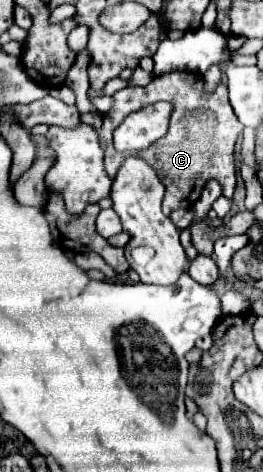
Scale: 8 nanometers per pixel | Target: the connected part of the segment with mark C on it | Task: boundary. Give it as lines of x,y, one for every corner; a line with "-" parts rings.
173,71
161,77
155,77
147,87
127,87
113,95
113,107
103,115
103,125
97,129
101,141
105,141
105,169
113,179
123,155
117,155
111,135
113,129
131,113
143,105
151,105
157,101
169,101
173,107
169,119
167,137
159,139
155,145
143,151
147,163
161,175
161,181
167,185
163,199
163,213
169,215
179,207
191,207
203,191
203,185
209,179
217,179
223,185
223,195
231,197
235,191
235,163
233,163
233,147
237,135
243,131
243,125
237,121
229,99
227,87
219,85
213,95
203,93
203,77
187,71

